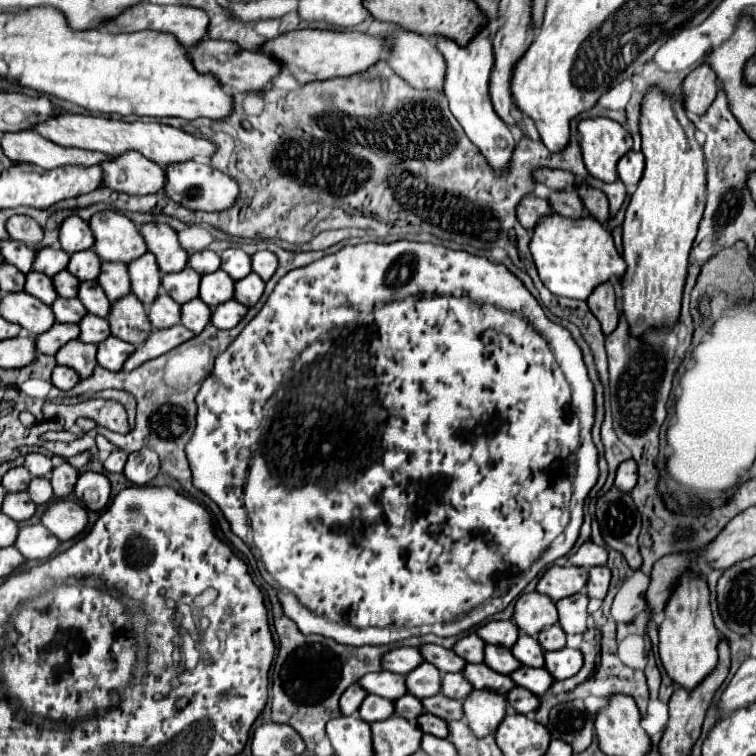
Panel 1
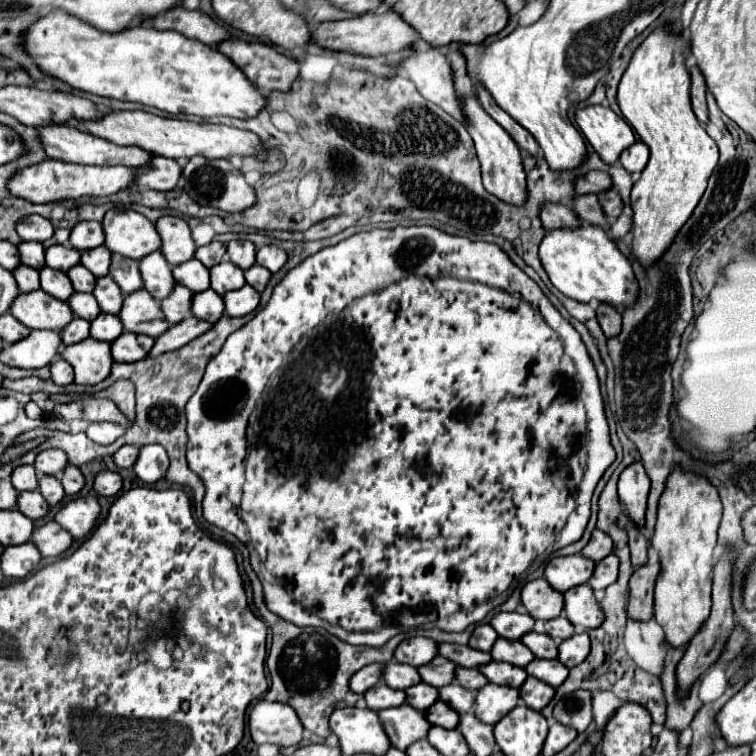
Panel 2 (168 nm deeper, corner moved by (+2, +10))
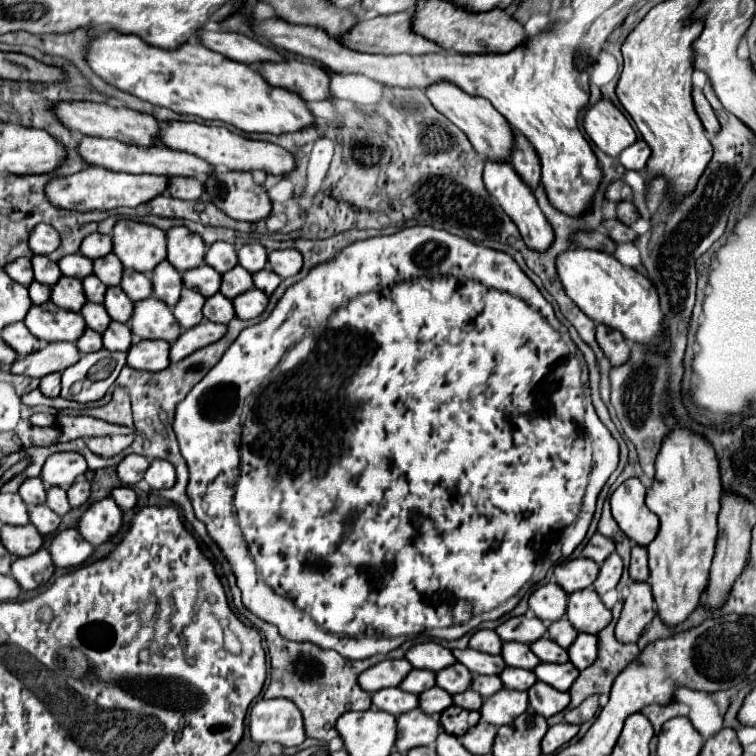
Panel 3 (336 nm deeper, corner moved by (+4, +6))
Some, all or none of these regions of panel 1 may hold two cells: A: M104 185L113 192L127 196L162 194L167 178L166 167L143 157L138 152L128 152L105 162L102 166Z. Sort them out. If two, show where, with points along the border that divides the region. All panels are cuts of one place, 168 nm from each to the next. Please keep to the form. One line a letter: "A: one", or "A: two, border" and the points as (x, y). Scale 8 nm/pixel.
A: one

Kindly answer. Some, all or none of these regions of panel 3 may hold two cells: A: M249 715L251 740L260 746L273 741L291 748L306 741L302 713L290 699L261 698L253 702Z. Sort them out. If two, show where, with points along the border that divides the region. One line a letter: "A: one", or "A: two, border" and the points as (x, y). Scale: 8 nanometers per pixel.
A: one

